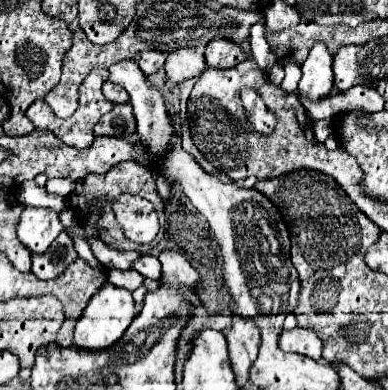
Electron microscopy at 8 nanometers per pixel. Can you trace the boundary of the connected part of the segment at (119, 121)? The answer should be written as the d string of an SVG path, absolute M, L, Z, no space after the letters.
M129 103L115 105L95 125L95 135L127 137L127 135L133 135L133 133L135 133L135 117L133 117L133 107Z

